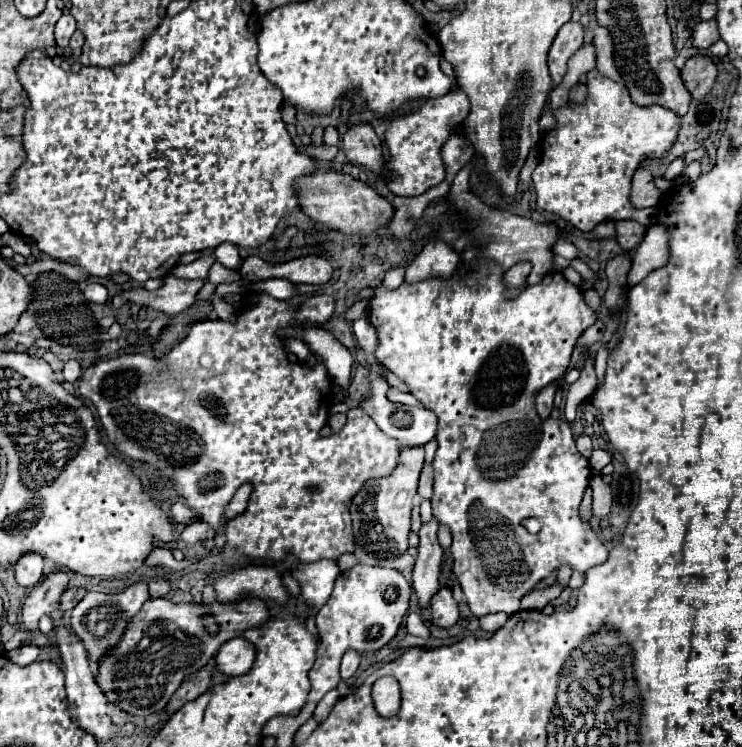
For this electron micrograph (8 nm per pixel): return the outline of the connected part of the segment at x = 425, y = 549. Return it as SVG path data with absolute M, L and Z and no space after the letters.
M434 518L422 524L418 536L420 536L420 546L418 546L418 558L414 564L412 582L414 582L414 592L418 596L418 608L426 608L434 592L438 592L438 576L440 576L444 550L438 544L438 524Z

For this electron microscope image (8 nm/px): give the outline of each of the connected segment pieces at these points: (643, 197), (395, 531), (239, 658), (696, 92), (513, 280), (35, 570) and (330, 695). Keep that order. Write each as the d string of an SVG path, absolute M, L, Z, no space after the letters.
M640 168L636 174L634 174L634 180L632 180L632 204L638 209L650 208L650 206L656 206L658 200L662 198L662 192L656 188L654 180L652 180L652 174L644 168Z
M400 446L400 458L396 468L386 478L366 480L362 490L350 502L352 530L356 544L370 556L378 560L402 556L408 548L410 534L410 512L418 490L418 476L424 466L424 446L406 448Z
M242 636L232 638L220 646L220 650L214 656L216 670L226 676L242 676L246 670L252 668L256 658L256 650L250 642L246 642Z
M694 56L686 60L686 66L682 68L682 80L686 90L694 100L706 96L718 76L716 64L706 56Z
M518 262L518 264L514 264L514 266L504 274L506 286L510 286L510 288L524 286L530 270L532 270L532 264L530 264L530 262Z
M36 552L22 554L14 564L14 576L16 576L16 582L24 588L36 586L42 578L42 556Z
M336 689L329 691L322 700L318 703L314 713L313 718L318 722L323 722L330 711L332 710L334 704L340 698L340 694Z

